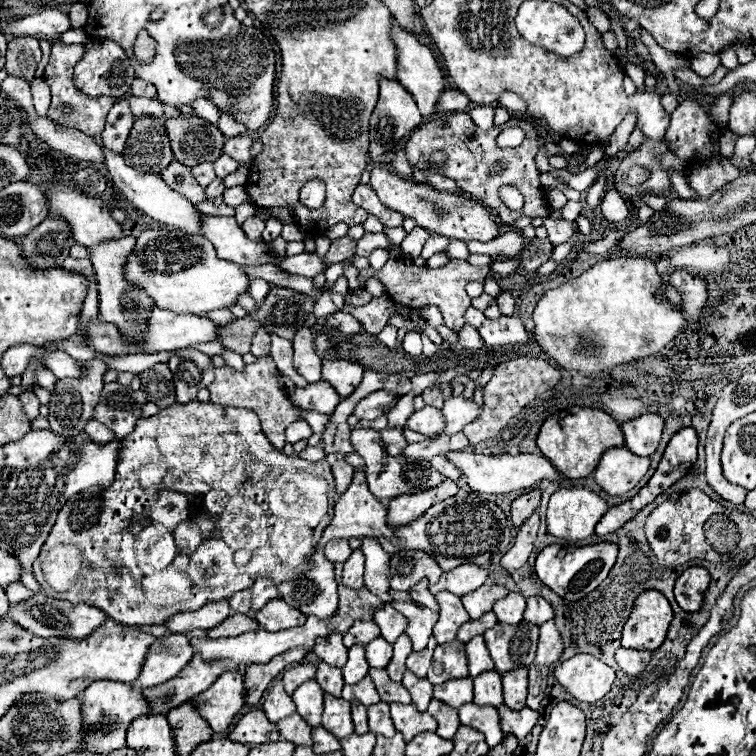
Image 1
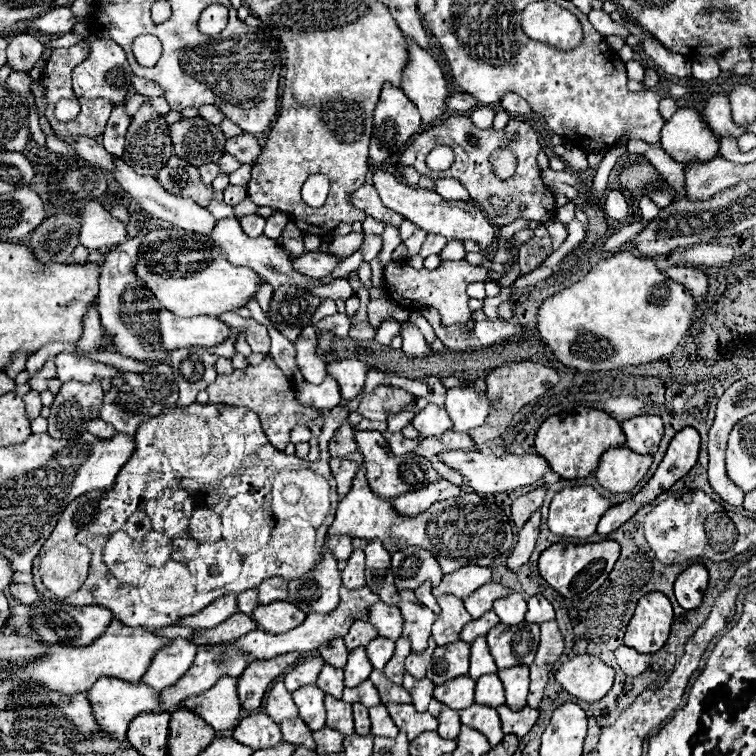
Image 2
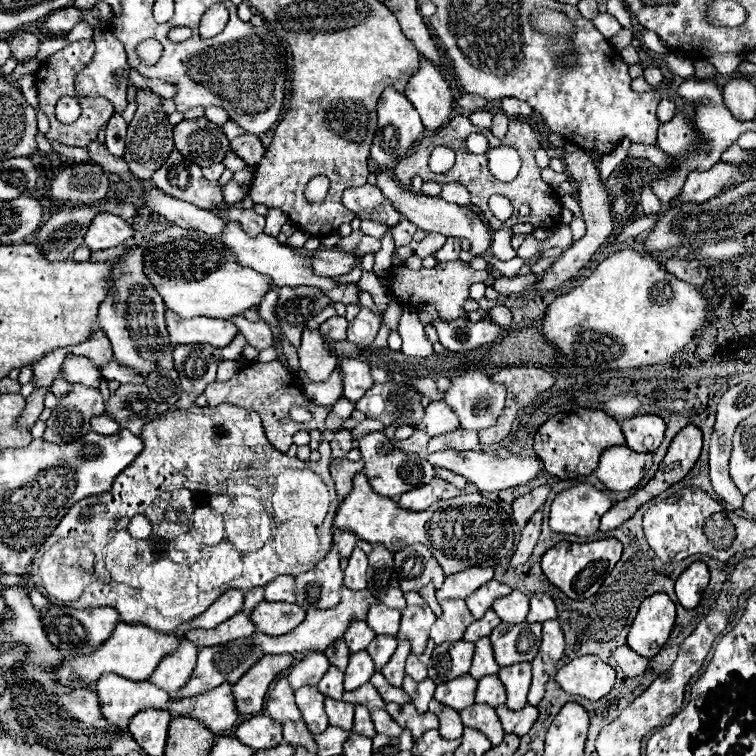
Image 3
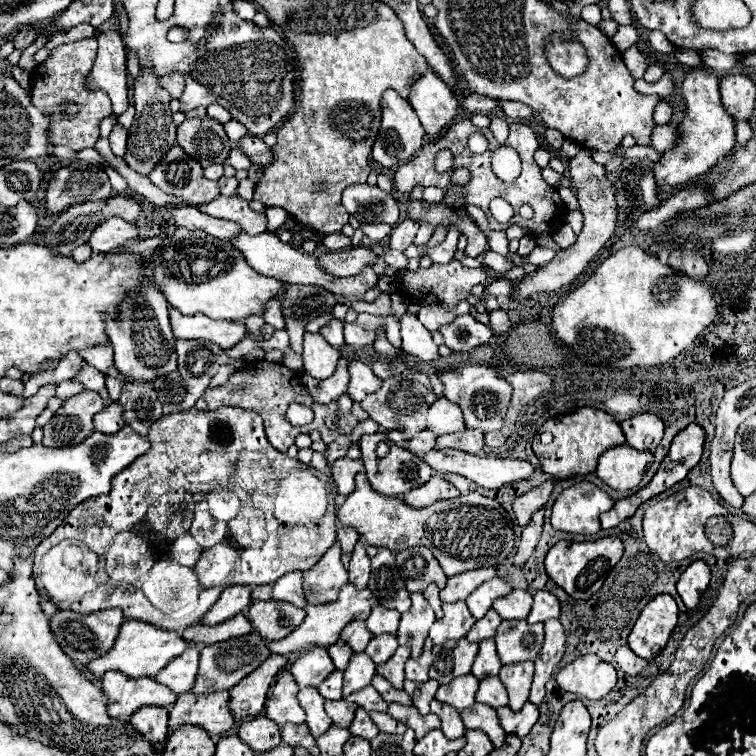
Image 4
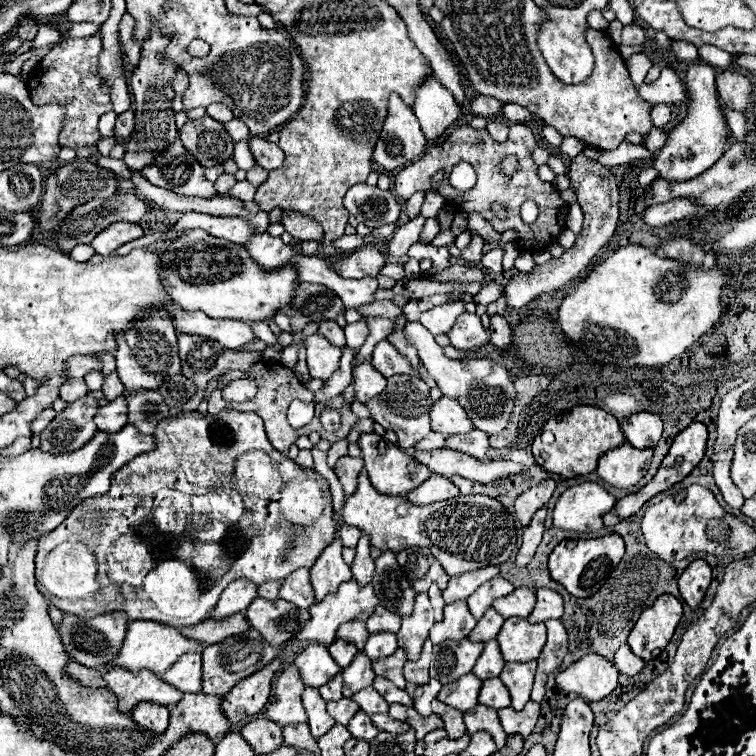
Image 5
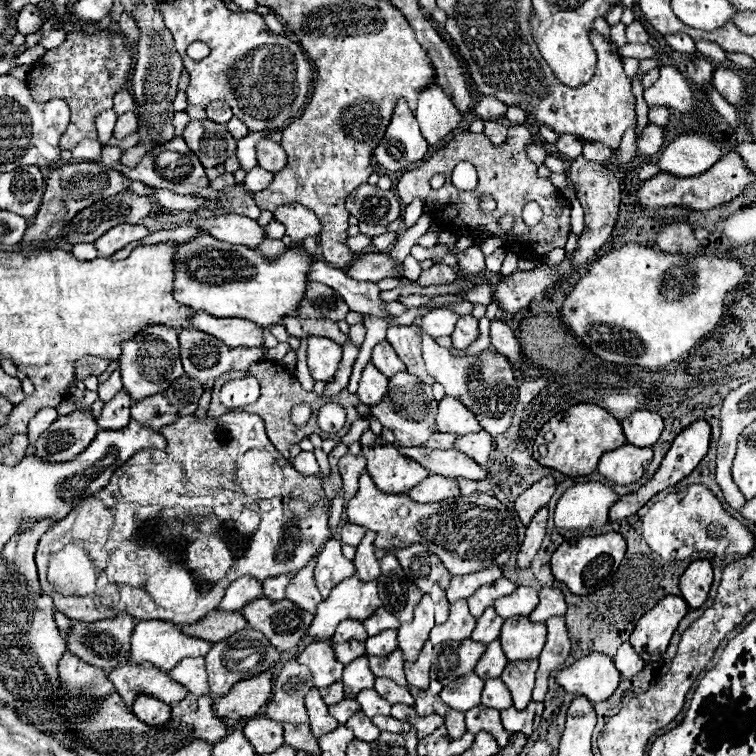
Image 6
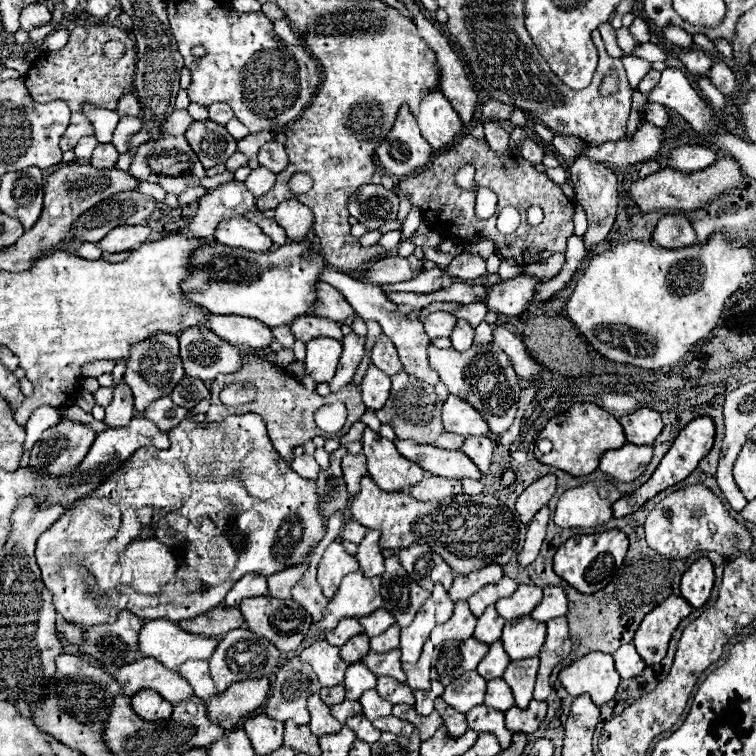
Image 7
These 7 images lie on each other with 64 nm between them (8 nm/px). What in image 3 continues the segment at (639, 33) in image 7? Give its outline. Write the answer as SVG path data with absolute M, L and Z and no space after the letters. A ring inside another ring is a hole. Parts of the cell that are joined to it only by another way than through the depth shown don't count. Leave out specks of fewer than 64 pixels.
M622 28L616 36L612 36L612 38L608 38L608 40L610 40L610 44L612 44L616 50L622 50L622 48L626 48L626 46L630 46L630 44L632 44L634 34L632 34L632 30Z

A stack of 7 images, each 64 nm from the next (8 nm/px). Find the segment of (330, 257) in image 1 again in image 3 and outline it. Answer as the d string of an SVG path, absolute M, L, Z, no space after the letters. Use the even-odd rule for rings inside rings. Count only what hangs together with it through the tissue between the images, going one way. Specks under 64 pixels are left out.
M354 230L350 236L344 236L336 248L340 248L340 250L356 250L356 246L358 246L360 240L362 240L362 236L364 236L364 234L362 234L360 230Z

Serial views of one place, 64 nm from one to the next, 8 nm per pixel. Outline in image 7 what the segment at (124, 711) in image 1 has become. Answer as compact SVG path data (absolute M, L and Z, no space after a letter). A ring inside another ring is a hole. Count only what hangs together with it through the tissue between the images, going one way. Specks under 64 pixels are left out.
M142 658L134 664L122 666L116 670L114 678L122 684L128 698L140 688L158 690L172 704L194 696L192 686L178 674L178 670L170 670L154 658Z

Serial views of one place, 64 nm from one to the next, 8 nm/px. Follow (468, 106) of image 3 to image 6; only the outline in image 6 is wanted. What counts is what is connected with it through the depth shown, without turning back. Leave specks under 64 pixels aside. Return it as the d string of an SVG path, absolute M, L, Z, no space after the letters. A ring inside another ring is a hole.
M484 96L484 98L478 102L478 106L476 106L476 114L478 114L480 118L484 118L484 120L494 118L494 116L504 116L506 110L508 110L508 106L506 106L504 102L498 102L498 100L492 98L492 96Z

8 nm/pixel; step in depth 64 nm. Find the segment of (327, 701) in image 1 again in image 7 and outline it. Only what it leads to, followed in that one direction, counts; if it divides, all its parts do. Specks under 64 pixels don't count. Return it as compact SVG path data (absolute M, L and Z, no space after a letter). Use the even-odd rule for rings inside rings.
M344 700L340 706L332 706L332 716L338 720L338 722L346 722L350 716L356 716L356 714L362 714L362 706L360 702L348 702Z

